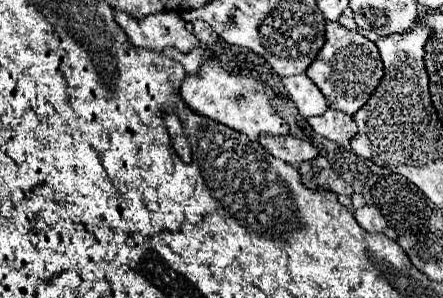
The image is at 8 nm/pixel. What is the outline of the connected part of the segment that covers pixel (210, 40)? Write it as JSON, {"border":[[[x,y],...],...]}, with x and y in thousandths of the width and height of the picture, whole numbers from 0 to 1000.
{"border":[[[440,67],[436,74],[436,111],[472,174],[472,201],[449,228],[454,242],[440,255],[422,255],[409,282],[409,329],[413,342],[422,342],[422,356],[431,369],[440,369],[454,389],[481,396],[544,450],[553,450],[562,470],[580,470],[589,450],[612,450],[612,456],[643,456],[652,450],[652,423],[648,409],[621,376],[621,362],[612,356],[598,295],[580,289],[580,268],[567,255],[544,255],[544,248],[517,248],[512,235],[503,235],[503,221],[494,215],[494,188],[490,188],[492,114],[458,67]]]}

